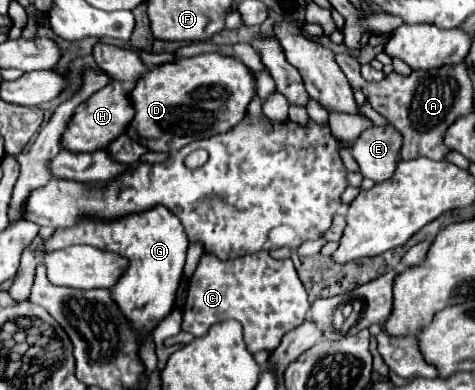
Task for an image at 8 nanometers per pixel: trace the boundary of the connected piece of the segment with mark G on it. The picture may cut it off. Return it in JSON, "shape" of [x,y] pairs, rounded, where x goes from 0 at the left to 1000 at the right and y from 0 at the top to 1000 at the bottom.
{"shape":[[[326,531],[234,572],[179,567],[149,587],[120,587],[116,603],[95,618],[95,644],[137,638],[145,628],[192,628],[267,659],[272,679],[263,705],[229,746],[251,797],[263,808],[263,818],[272,818],[272,833],[288,854],[293,874],[314,864],[326,838],[364,797],[398,618],[381,567],[352,531]]]}

